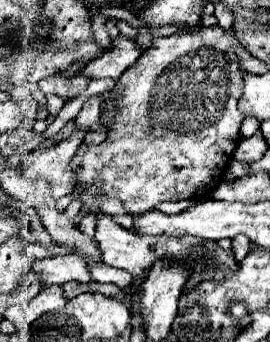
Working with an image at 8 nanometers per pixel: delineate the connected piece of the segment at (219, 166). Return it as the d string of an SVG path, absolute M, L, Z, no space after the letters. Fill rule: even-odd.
M220 24L156 38L156 44L120 76L124 96L116 106L116 122L108 128L106 140L98 146L80 144L72 158L72 168L76 168L76 176L80 176L84 204L86 188L96 180L102 180L100 192L120 198L130 214L148 212L160 202L190 200L214 190L224 180L224 170L228 170L232 162L232 152L240 138L240 124L245 118L237 107L244 88L244 70L234 52L238 44L240 40L234 28L224 30Z

